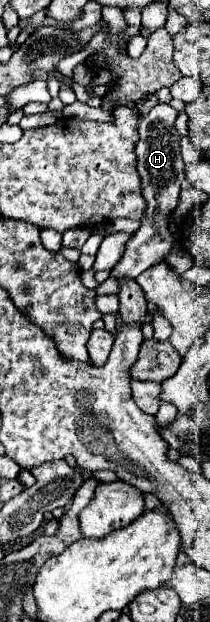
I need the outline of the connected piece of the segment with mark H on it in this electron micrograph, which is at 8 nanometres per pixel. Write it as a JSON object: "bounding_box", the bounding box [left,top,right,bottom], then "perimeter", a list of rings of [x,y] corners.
{"bounding_box":[97,105,185,295],"perimeter":[[[155,105],[145,117],[139,121],[139,143],[137,143],[137,171],[141,177],[143,185],[143,197],[147,201],[147,209],[141,219],[141,229],[131,237],[131,241],[125,247],[123,259],[115,265],[111,271],[111,277],[97,287],[97,295],[117,295],[119,285],[117,277],[129,277],[135,279],[141,275],[145,269],[151,265],[157,265],[159,261],[165,261],[169,255],[175,237],[169,233],[169,215],[171,211],[179,205],[179,191],[181,183],[185,179],[185,169],[183,169],[183,159],[181,159],[181,149],[179,149],[179,133],[173,127],[173,121],[177,117],[177,111],[171,105]]]}

